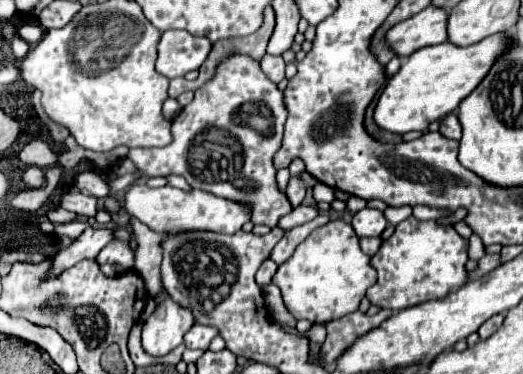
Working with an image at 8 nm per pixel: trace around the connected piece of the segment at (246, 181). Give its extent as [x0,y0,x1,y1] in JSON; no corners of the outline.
[109,52,291,228]

